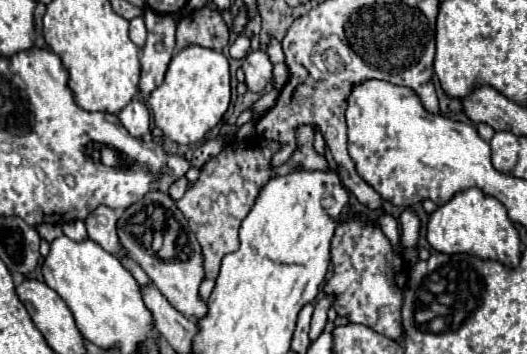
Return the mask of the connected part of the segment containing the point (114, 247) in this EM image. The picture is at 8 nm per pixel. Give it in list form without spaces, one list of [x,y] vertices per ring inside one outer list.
[[[99,205],[97,209],[93,209],[85,219],[89,239],[97,241],[105,251],[109,251],[117,257],[123,257],[125,251],[123,251],[123,247],[119,247],[115,223],[117,223],[115,211],[111,207],[105,207],[105,205]]]

